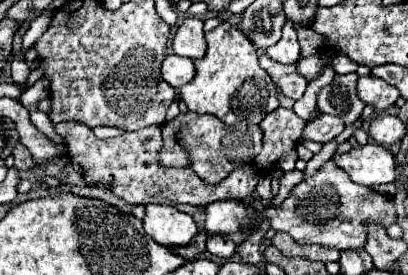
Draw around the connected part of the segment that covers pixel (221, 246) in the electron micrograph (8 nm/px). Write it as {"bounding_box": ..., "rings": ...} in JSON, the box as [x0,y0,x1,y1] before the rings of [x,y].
{"bounding_box":[206,235,236,257],"rings":[[[212,235],[208,239],[206,247],[208,247],[208,251],[212,255],[218,255],[218,257],[232,257],[234,251],[236,251],[236,245],[228,237],[224,237],[224,235]]]}

